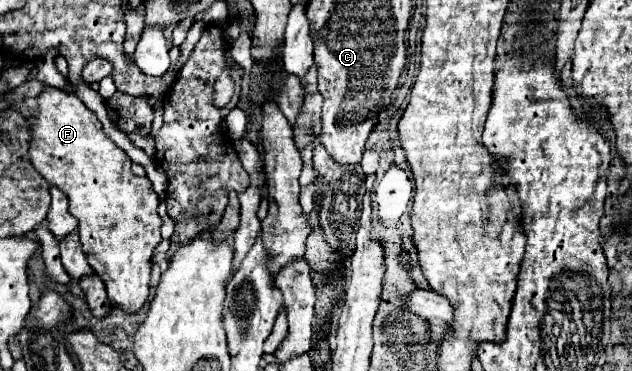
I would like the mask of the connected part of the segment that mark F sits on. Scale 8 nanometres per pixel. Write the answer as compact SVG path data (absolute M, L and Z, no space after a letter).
M46 88L38 98L38 116L30 122L32 142L30 160L34 168L54 186L58 186L70 200L70 214L78 220L78 234L88 258L88 264L106 284L108 298L114 306L126 312L138 312L150 290L150 258L154 248L160 244L162 218L158 216L158 196L146 176L134 176L130 170L132 160L122 148L118 148L102 130L100 120L90 112L76 94L68 94L58 88Z

